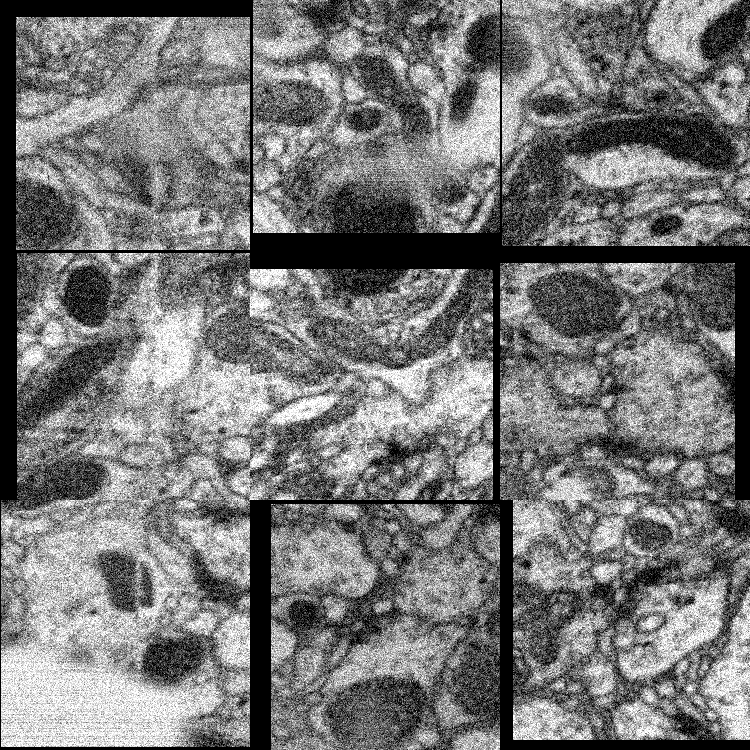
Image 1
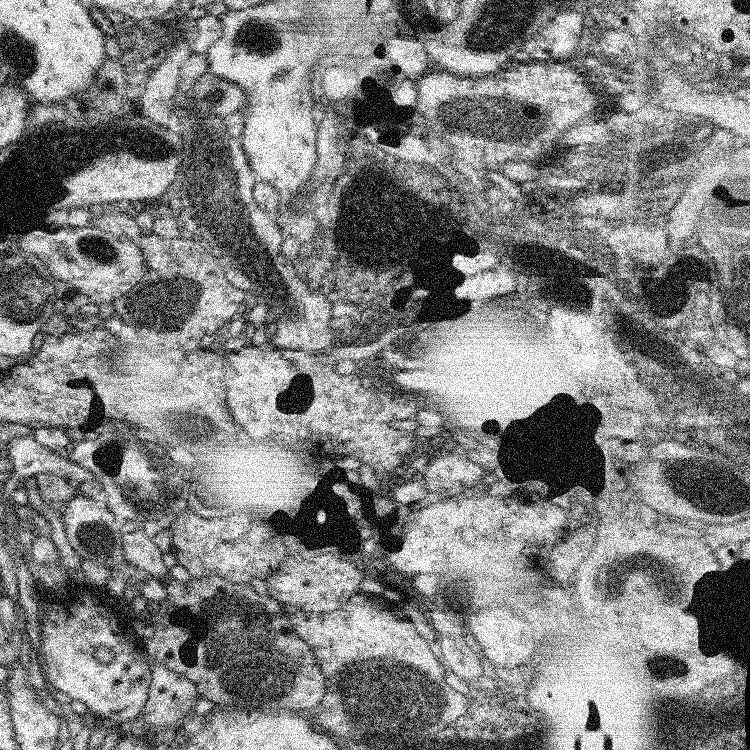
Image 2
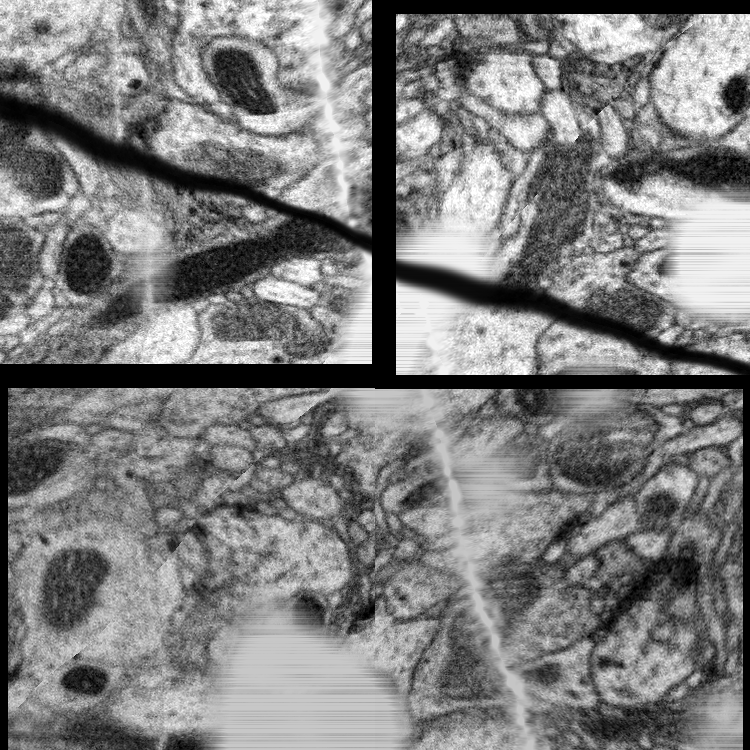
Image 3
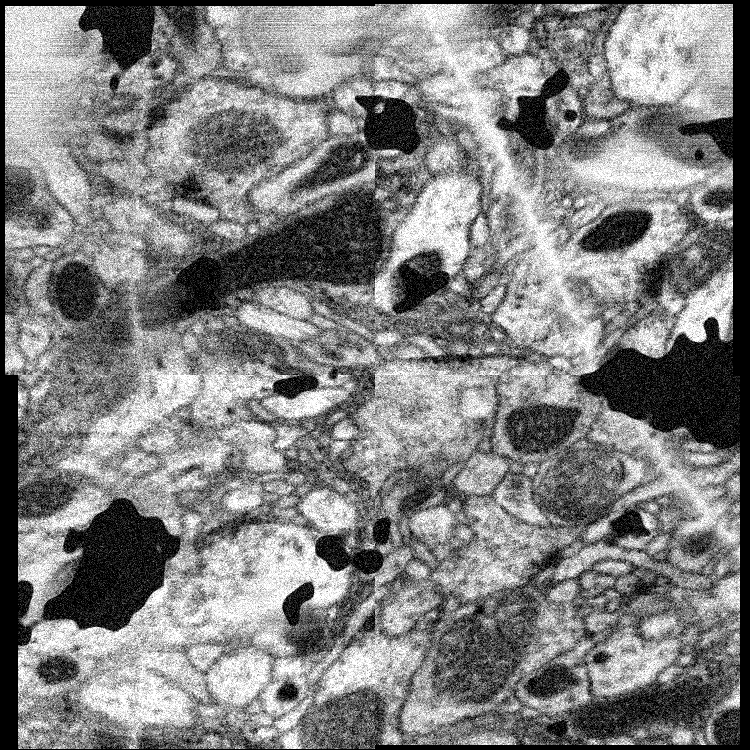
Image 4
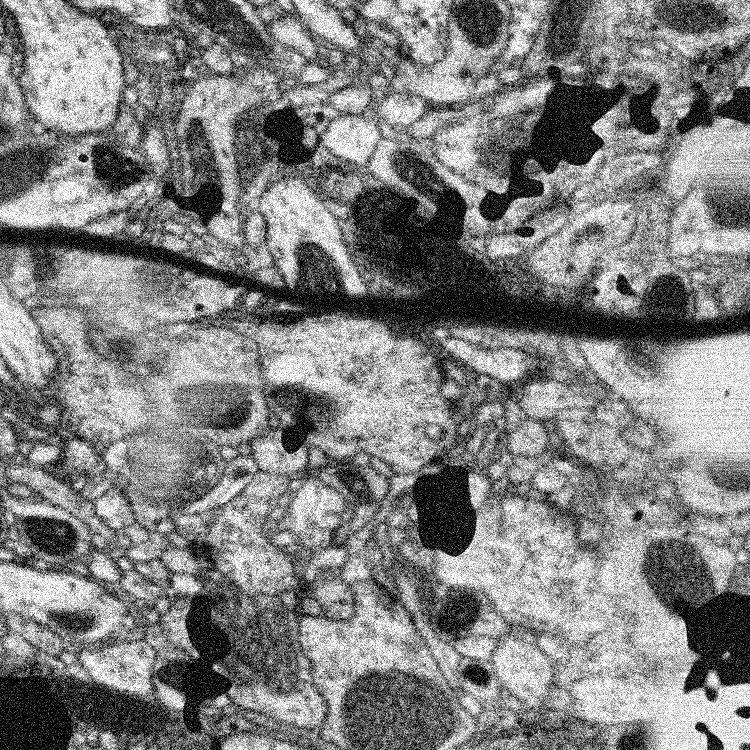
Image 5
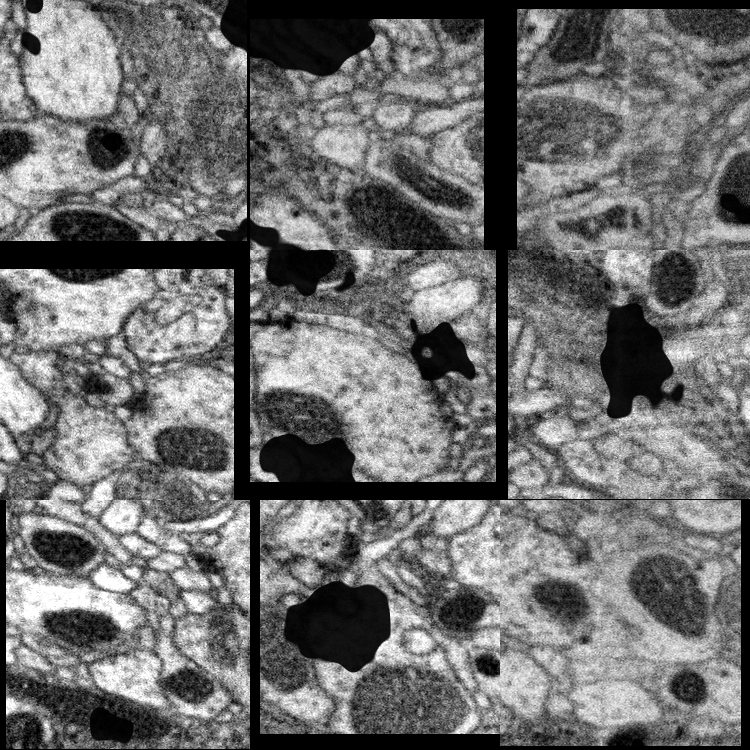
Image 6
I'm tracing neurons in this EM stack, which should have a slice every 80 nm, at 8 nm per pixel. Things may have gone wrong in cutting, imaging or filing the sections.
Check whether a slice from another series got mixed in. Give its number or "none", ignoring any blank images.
none

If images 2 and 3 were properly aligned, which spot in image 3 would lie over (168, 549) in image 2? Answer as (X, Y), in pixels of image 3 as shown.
(575, 520)

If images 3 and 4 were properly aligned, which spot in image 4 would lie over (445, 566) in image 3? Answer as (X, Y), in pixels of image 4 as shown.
(441, 570)

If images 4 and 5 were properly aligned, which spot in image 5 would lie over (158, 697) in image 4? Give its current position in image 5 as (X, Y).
(592, 691)

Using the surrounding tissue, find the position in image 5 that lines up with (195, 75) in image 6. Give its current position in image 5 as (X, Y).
(198, 96)

